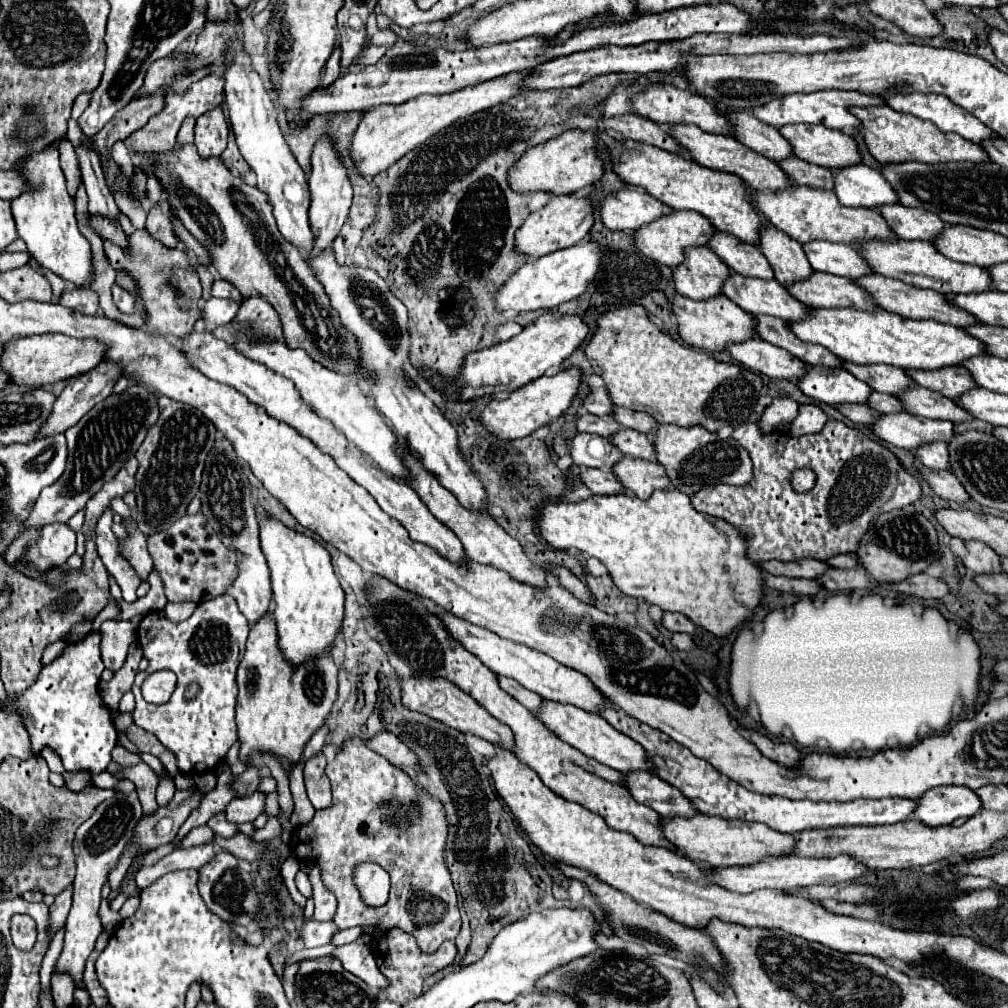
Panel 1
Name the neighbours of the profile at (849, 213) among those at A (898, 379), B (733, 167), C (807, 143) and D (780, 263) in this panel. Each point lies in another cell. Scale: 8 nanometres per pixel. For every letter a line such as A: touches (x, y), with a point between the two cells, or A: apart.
A: apart
B: touches (770, 190)
C: apart
D: touches (785, 233)

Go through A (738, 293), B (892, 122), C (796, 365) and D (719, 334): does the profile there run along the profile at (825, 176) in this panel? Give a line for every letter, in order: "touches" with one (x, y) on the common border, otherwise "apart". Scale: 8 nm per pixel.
A: apart
B: apart
C: apart
D: apart

